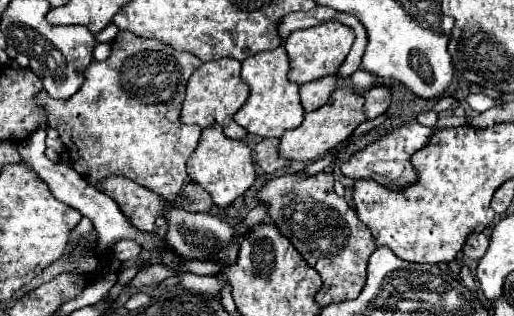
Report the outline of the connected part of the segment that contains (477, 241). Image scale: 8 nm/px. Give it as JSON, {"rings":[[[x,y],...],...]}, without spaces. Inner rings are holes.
{"rings":[[[484,232],[470,234],[464,248],[462,248],[462,254],[468,256],[468,258],[474,258],[474,260],[480,260],[486,254],[488,244],[490,244],[490,238]]]}

